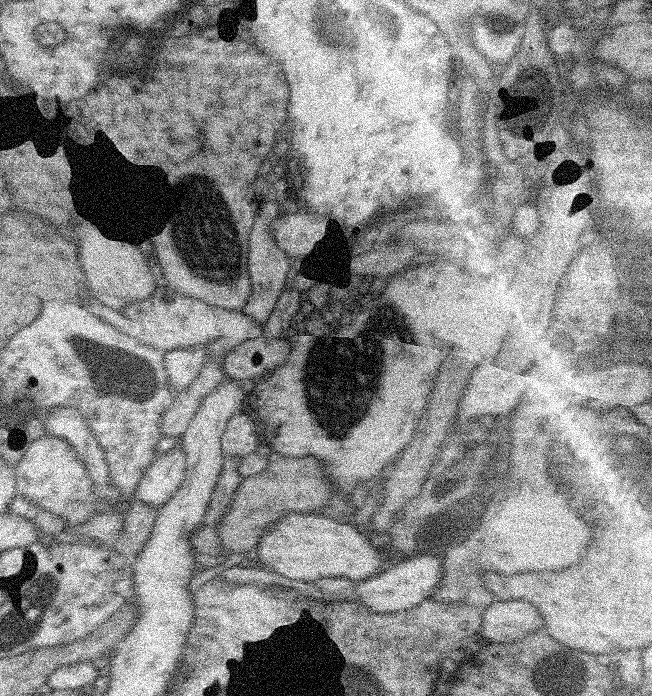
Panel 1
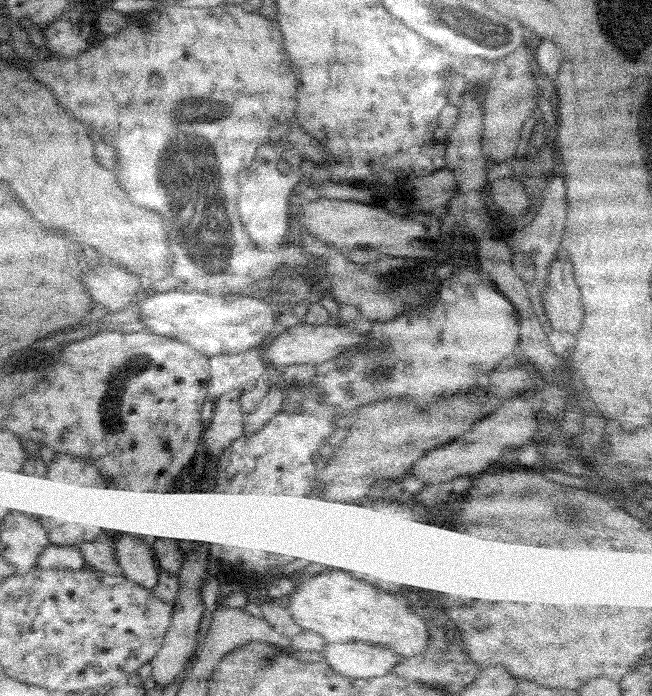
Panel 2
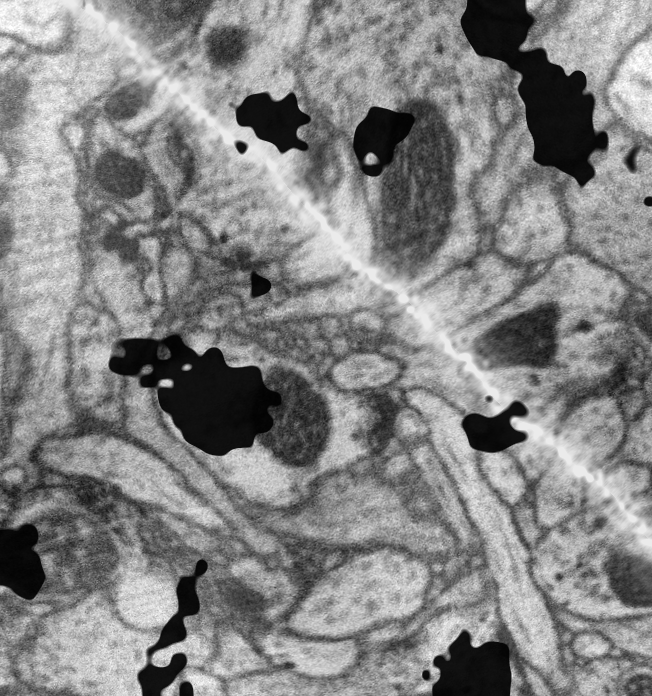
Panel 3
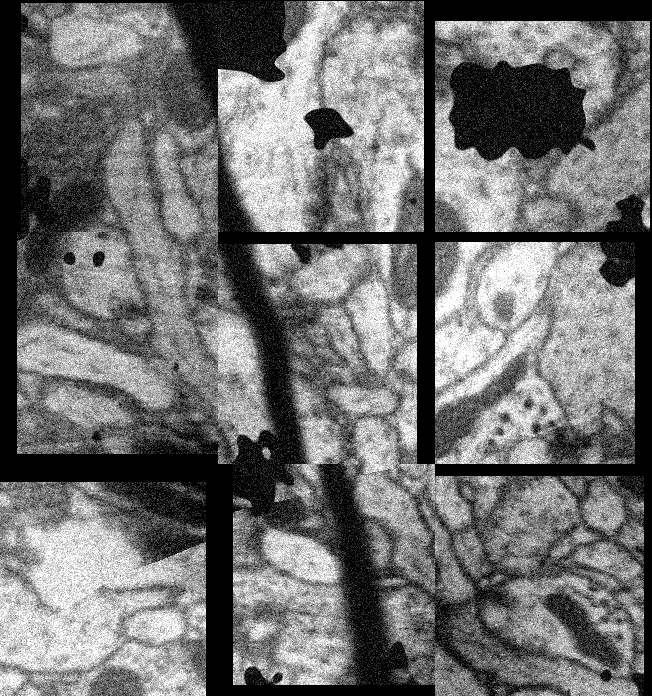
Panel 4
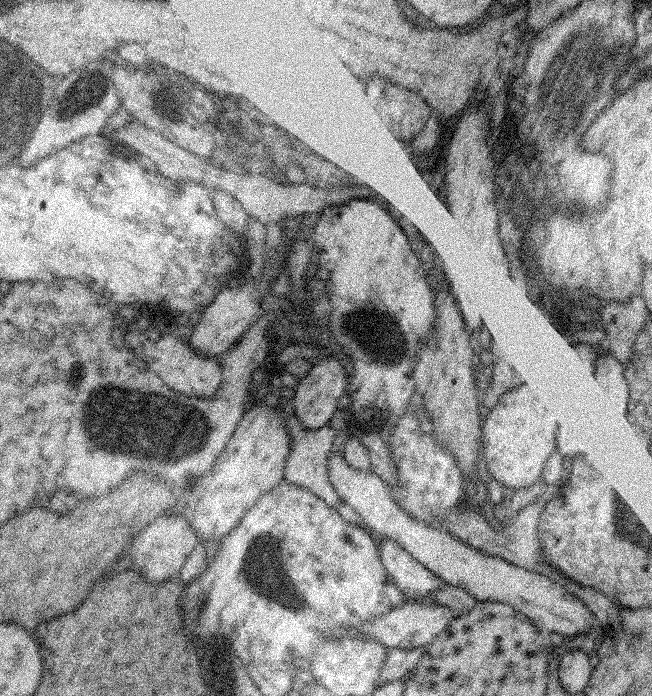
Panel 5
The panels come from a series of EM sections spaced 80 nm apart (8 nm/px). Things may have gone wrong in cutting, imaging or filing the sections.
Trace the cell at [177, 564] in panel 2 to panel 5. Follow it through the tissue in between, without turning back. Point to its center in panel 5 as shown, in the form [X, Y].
[415, 583]

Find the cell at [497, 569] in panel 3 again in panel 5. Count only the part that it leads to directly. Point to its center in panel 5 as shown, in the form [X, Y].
[559, 613]

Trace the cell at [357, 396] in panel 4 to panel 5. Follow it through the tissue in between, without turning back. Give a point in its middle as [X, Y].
[318, 392]

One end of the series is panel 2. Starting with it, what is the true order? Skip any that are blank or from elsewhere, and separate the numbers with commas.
2, 5, 3, 1, 4

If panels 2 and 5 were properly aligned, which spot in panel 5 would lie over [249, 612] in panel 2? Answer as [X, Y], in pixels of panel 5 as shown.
[517, 521]

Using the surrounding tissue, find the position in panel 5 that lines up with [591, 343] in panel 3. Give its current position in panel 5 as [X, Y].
[256, 630]

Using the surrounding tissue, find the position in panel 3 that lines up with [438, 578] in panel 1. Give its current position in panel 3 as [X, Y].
[246, 640]

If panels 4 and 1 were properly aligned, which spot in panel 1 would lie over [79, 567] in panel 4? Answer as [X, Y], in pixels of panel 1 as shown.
[542, 524]

